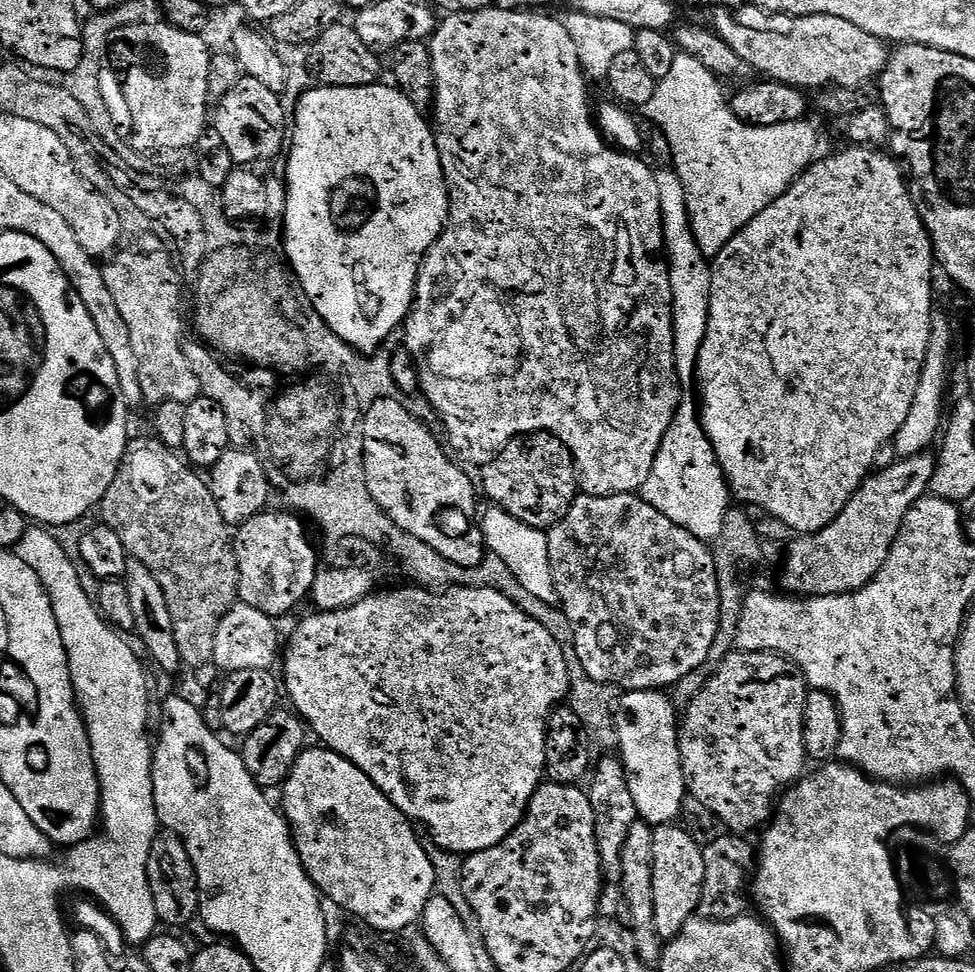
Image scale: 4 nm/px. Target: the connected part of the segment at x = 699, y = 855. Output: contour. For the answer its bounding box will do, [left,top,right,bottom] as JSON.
[651,824,705,940]

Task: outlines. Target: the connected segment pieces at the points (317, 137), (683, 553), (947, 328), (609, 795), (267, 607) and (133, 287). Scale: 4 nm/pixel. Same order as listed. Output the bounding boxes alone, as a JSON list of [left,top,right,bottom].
[[282,82,448,354],[547,492,719,692],[893,310,952,457],[586,754,639,884],[235,510,318,618],[102,250,202,406]]

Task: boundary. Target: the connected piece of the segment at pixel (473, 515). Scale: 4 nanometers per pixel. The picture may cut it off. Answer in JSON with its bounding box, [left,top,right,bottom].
[364,398,486,566]

